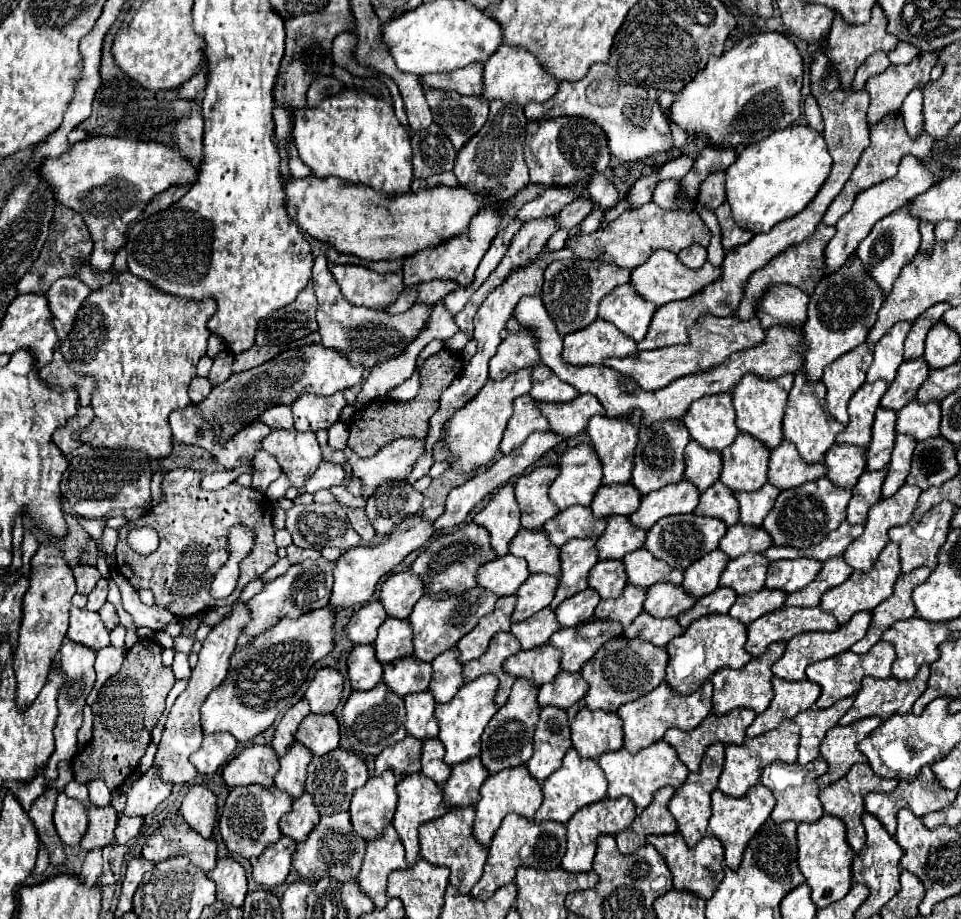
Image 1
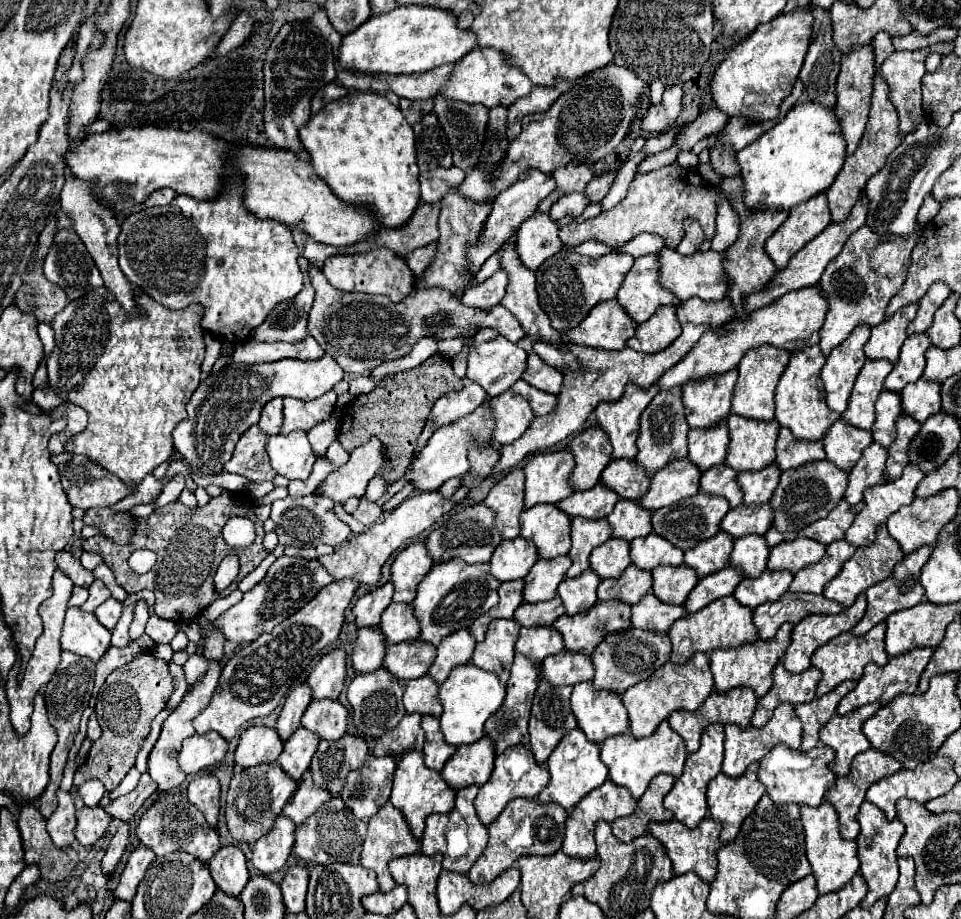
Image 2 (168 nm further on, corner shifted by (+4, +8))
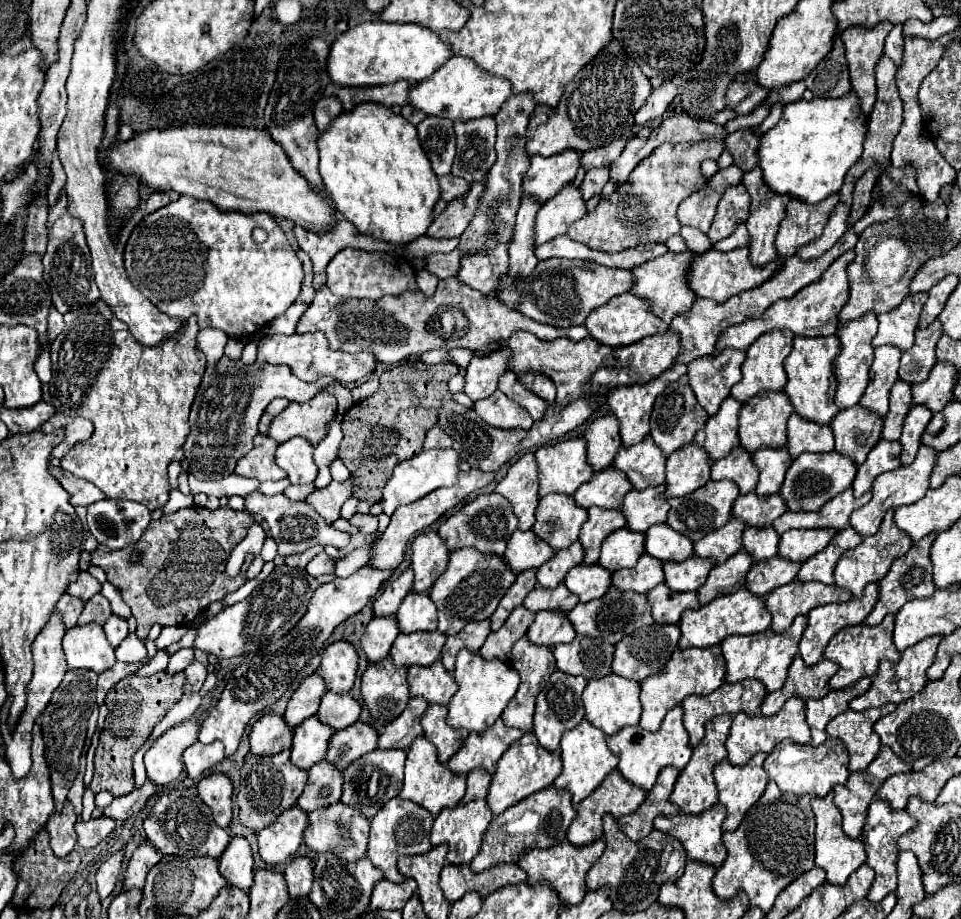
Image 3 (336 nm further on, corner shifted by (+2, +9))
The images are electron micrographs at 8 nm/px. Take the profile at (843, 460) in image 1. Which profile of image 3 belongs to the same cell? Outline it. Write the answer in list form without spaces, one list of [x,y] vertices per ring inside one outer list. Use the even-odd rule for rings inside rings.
[[[859,405],[847,411],[839,411],[831,421],[835,451],[861,465],[867,453],[881,439],[881,425],[883,421],[875,413],[863,411]]]

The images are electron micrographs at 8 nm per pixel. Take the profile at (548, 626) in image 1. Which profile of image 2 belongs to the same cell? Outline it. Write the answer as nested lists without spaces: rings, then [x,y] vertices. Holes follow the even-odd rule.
[[[555,596],[549,602],[523,602],[515,610],[515,620],[521,626],[553,626],[553,622],[565,614],[565,606],[561,604],[561,598]]]

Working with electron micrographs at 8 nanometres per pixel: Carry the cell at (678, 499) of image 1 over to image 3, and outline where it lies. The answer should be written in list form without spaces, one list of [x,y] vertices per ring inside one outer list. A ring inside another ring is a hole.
[[[689,443],[687,447],[671,453],[667,457],[667,479],[663,497],[685,497],[703,487],[709,481],[709,469],[711,463],[707,459],[707,453],[695,443]]]

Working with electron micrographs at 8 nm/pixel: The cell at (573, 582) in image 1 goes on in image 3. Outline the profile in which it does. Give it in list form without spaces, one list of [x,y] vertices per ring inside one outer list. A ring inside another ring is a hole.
[[[599,507],[589,509],[589,517],[581,527],[579,543],[583,547],[583,563],[597,563],[601,541],[617,529],[623,529],[627,521],[619,509],[615,511],[599,511]]]

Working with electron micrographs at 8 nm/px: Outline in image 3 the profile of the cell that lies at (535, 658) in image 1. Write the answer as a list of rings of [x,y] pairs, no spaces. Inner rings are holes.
[[[541,611],[535,613],[527,637],[533,645],[555,647],[559,643],[571,643],[575,639],[575,631],[571,629],[571,623],[567,623],[567,617],[563,613]]]

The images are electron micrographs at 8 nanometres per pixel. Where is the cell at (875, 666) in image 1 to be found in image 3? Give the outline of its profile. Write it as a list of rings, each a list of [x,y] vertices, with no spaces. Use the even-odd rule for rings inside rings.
[[[887,615],[879,625],[869,627],[869,625],[853,625],[841,629],[829,645],[825,647],[825,659],[833,661],[839,665],[839,671],[831,677],[831,689],[845,689],[851,683],[855,683],[861,677],[873,677],[877,673],[877,667],[883,659],[887,661],[899,661],[899,651],[893,645],[893,615]]]

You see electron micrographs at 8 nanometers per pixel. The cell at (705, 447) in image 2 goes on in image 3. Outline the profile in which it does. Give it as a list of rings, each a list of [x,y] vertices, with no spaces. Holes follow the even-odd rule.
[[[727,397],[721,403],[721,409],[711,415],[701,431],[695,433],[695,445],[699,445],[711,461],[727,457],[739,443],[737,439],[737,415],[741,403]]]

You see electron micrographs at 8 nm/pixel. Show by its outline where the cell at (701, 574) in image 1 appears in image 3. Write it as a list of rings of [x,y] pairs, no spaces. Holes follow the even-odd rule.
[[[731,517],[725,527],[717,529],[715,533],[705,535],[701,541],[697,541],[693,545],[693,555],[701,557],[701,559],[713,559],[715,565],[719,565],[741,549],[743,531],[745,531],[743,521]]]

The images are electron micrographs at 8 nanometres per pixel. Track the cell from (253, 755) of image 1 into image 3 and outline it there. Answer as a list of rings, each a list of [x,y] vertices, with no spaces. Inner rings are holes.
[[[267,713],[253,723],[249,735],[251,753],[259,757],[277,755],[285,749],[291,749],[291,739],[293,739],[293,729],[287,727],[283,717]]]

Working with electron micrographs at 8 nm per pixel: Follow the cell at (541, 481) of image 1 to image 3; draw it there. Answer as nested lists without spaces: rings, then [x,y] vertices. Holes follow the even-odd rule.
[[[585,439],[559,441],[535,451],[539,469],[539,497],[549,493],[573,495],[579,485],[593,477],[585,459]]]

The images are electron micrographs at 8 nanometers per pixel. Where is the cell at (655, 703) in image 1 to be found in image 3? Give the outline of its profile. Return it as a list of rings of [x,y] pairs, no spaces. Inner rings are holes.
[[[719,645],[705,647],[705,649],[677,649],[669,663],[661,669],[661,673],[645,679],[641,683],[641,721],[639,725],[645,731],[659,731],[663,717],[667,711],[677,707],[687,695],[709,695],[715,689],[723,685],[723,675],[725,675],[725,665],[723,665],[723,655],[719,651]]]

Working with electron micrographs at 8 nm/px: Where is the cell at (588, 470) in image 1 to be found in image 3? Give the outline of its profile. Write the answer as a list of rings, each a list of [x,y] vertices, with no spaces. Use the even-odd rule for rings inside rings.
[[[603,415],[603,417],[593,419],[585,431],[585,439],[587,439],[589,467],[595,473],[607,469],[613,463],[617,449],[621,447],[619,421],[615,419],[615,415]]]

